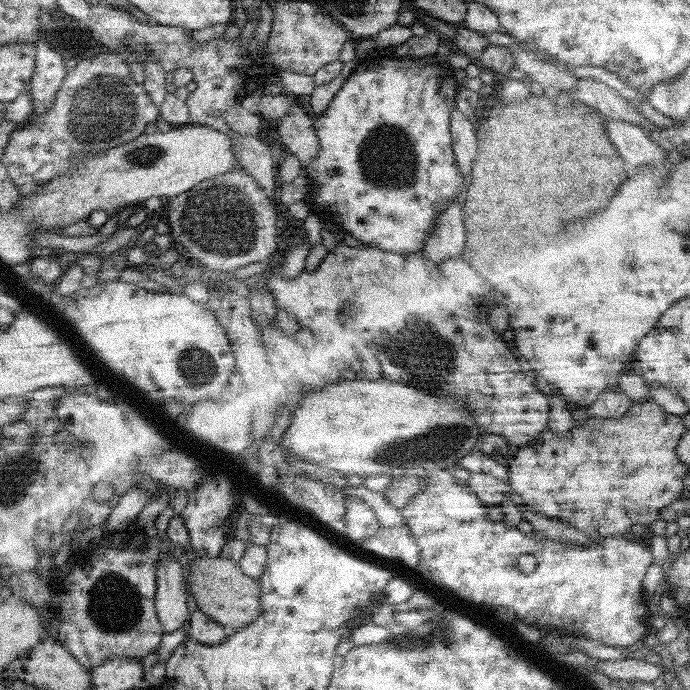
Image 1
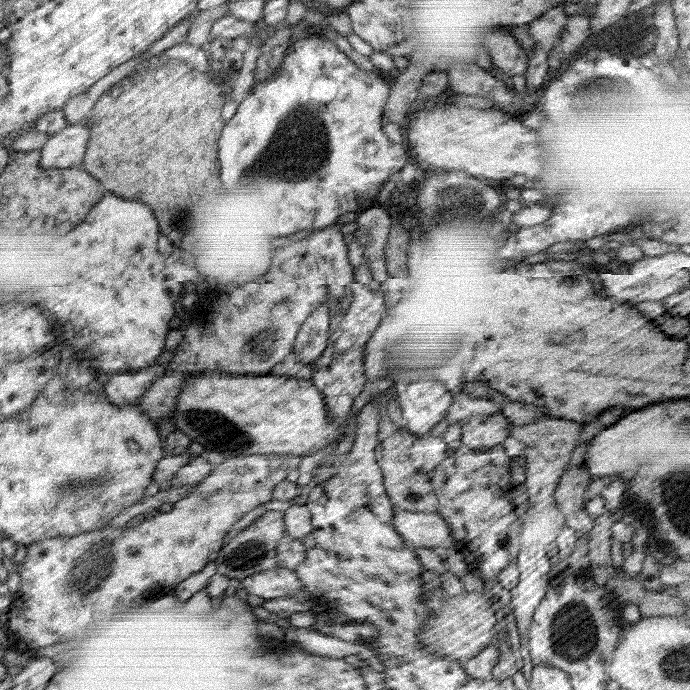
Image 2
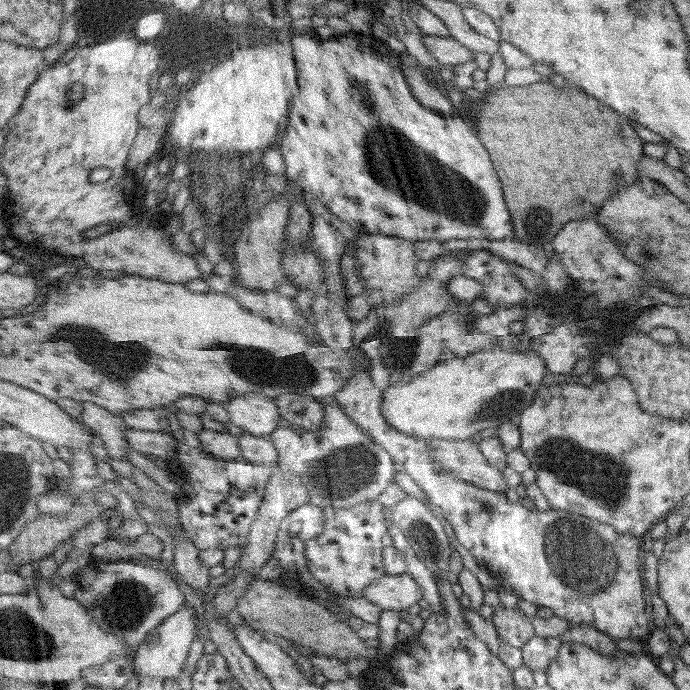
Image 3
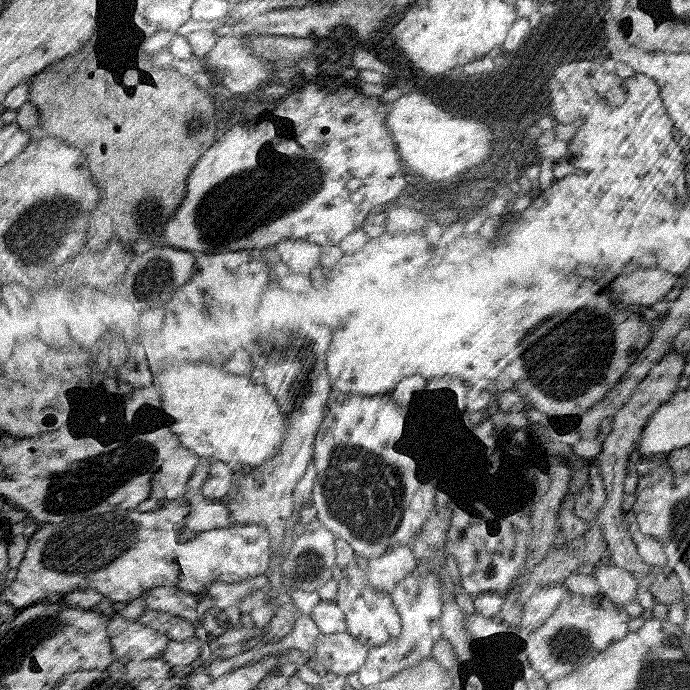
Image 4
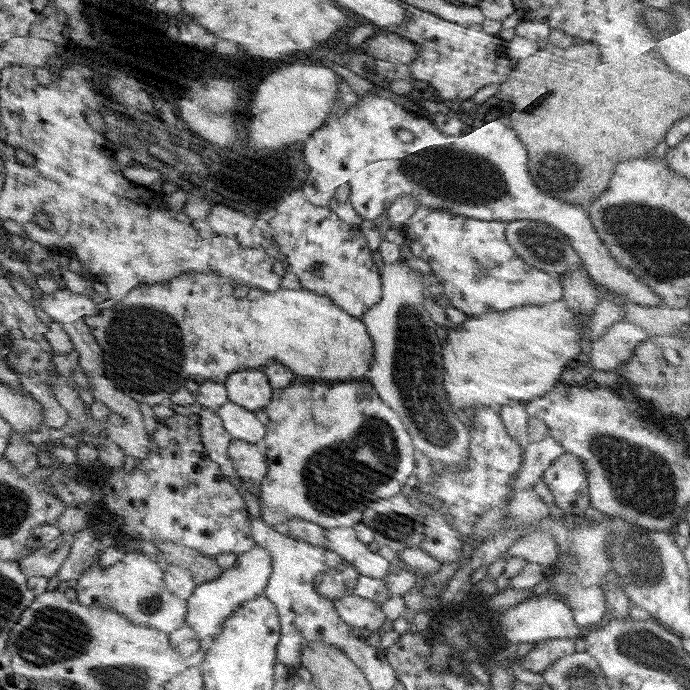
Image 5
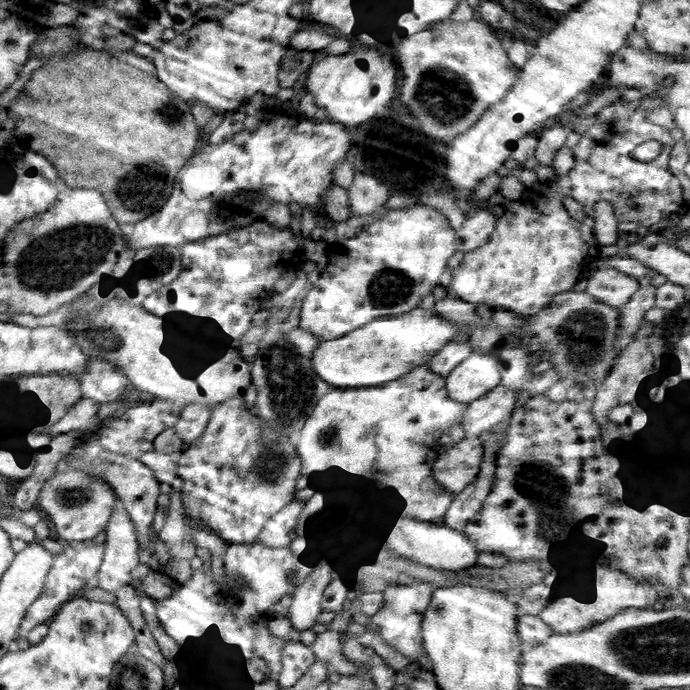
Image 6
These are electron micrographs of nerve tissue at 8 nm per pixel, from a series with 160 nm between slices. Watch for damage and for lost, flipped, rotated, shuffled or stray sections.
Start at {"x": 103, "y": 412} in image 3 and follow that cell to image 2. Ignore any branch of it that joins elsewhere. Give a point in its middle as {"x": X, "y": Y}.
{"x": 568, "y": 496}

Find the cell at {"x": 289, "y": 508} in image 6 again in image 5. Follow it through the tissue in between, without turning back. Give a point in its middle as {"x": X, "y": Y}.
{"x": 440, "y": 541}

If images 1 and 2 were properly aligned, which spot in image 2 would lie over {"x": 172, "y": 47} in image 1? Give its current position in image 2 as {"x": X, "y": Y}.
{"x": 532, "y": 40}

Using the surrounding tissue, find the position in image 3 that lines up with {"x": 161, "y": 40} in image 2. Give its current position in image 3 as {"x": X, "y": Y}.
{"x": 538, "y": 67}

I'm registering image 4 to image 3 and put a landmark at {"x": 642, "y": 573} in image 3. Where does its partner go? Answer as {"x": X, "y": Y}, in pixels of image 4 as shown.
{"x": 28, "y": 551}

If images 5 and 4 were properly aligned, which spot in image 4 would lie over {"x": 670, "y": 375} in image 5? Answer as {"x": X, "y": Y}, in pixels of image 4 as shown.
{"x": 46, "y": 395}

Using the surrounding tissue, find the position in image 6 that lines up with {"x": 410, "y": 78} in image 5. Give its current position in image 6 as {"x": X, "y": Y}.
{"x": 266, "y": 74}

